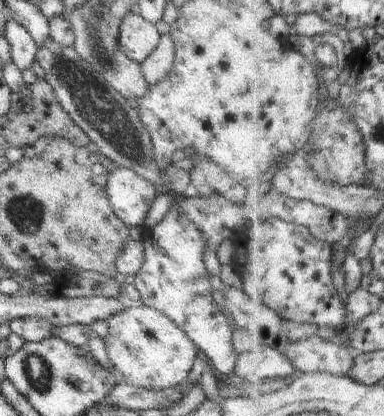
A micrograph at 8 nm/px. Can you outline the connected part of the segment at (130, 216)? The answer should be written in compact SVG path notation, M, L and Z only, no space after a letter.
M115 168L106 180L109 203L128 228L143 227L143 221L158 196L156 187L129 168Z

